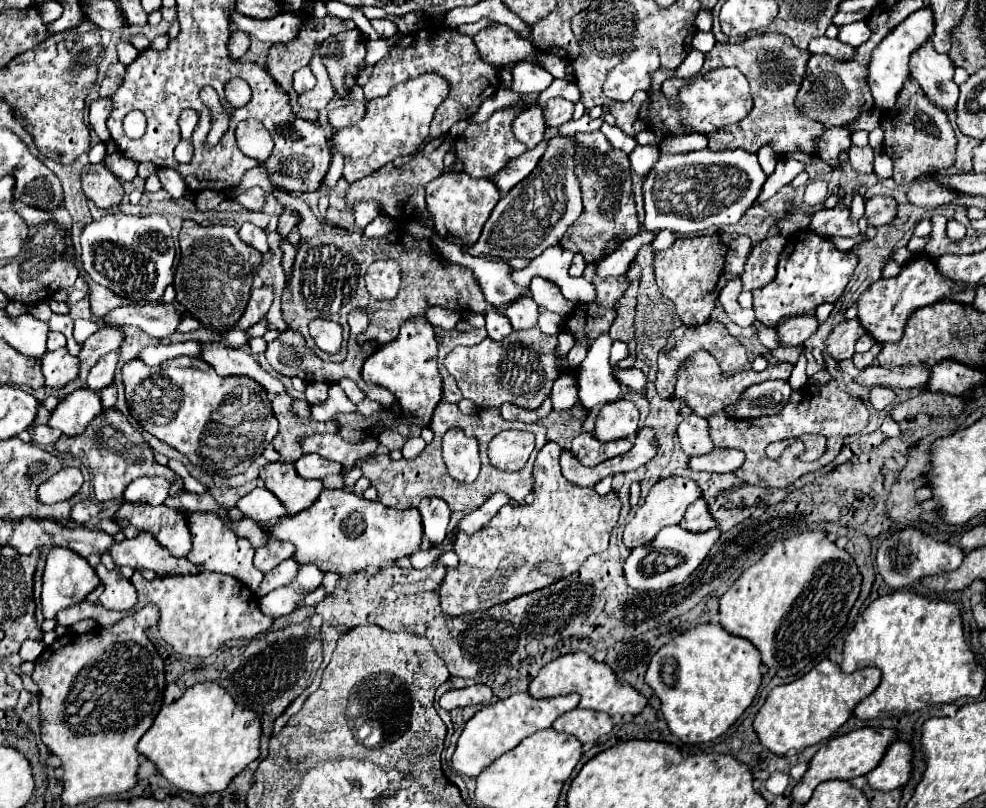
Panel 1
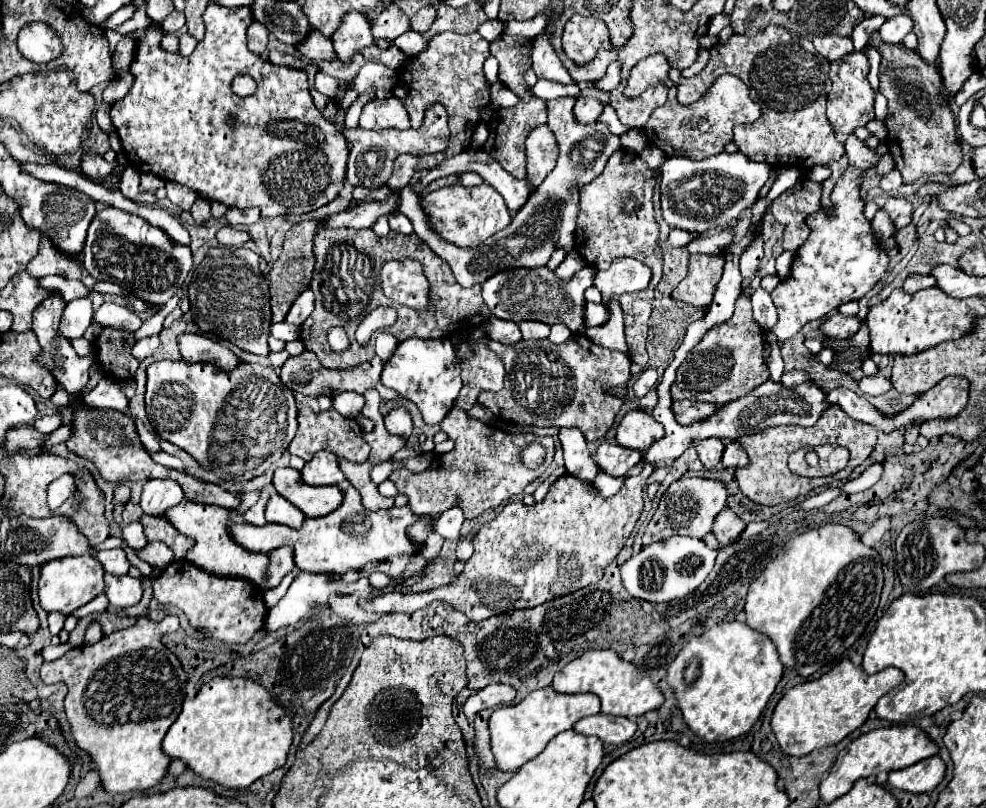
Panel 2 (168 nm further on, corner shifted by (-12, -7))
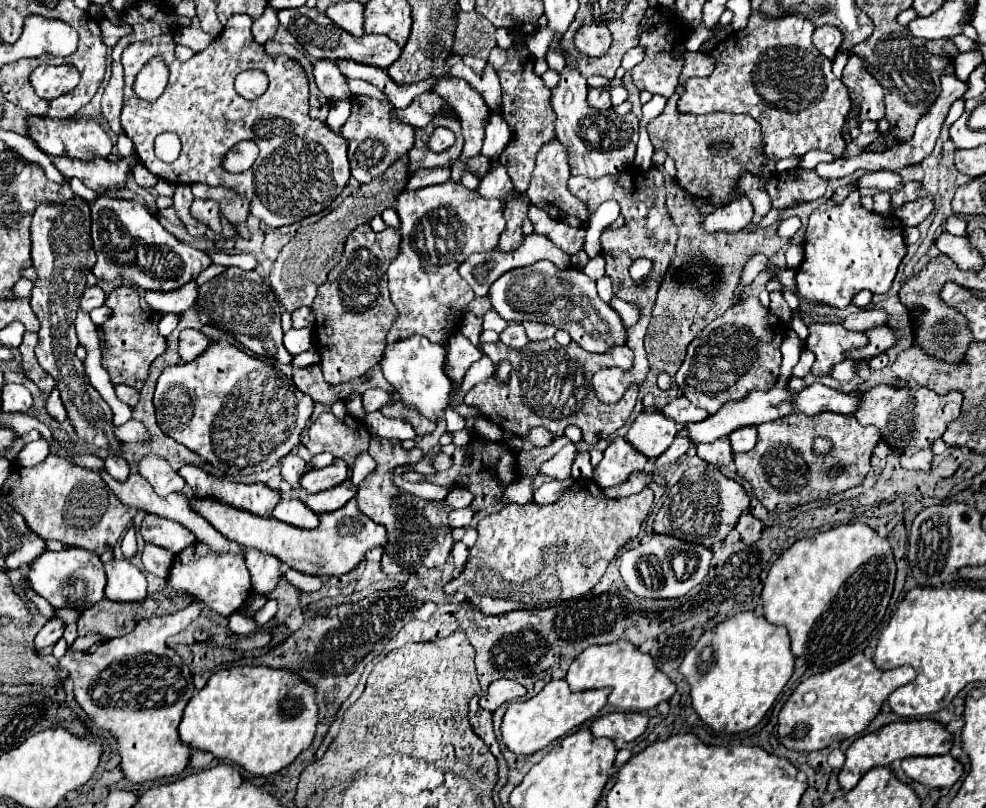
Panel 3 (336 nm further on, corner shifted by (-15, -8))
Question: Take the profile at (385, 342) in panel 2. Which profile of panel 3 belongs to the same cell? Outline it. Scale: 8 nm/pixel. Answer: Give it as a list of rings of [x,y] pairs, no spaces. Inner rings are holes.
[[[453,180],[443,184],[419,188],[415,192],[401,192],[397,198],[397,214],[401,218],[401,252],[391,262],[389,276],[389,292],[399,316],[387,334],[387,344],[395,344],[401,338],[413,335],[425,336],[431,342],[443,342],[453,332],[453,316],[459,320],[461,308],[465,308],[473,298],[473,290],[459,276],[457,266],[473,252],[489,252],[497,246],[501,232],[505,230],[503,218],[503,200],[487,200],[479,196],[475,190],[469,190]],[[445,208],[445,224],[463,224],[465,242],[463,248],[455,252],[441,254],[435,248],[435,226]],[[433,218],[433,222],[431,222]]]

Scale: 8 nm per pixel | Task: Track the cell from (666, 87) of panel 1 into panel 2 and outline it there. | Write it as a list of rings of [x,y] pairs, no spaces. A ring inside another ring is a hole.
[[[768,25],[764,31],[748,37],[748,35],[732,35],[726,43],[716,43],[710,49],[710,59],[706,67],[694,75],[692,79],[680,79],[678,87],[678,103],[680,105],[690,105],[706,95],[706,91],[712,87],[714,79],[724,75],[724,73],[734,73],[740,77],[748,87],[750,87],[750,97],[756,101],[762,109],[760,119],[751,124],[742,124],[734,128],[733,141],[738,149],[748,155],[752,161],[766,161],[772,167],[814,167],[814,165],[830,165],[832,161],[838,161],[844,155],[844,145],[836,141],[834,129],[830,127],[826,119],[826,99],[832,89],[832,81],[828,77],[830,63],[816,55],[816,49],[812,41],[806,37],[800,37],[796,33],[790,33],[784,27]]]

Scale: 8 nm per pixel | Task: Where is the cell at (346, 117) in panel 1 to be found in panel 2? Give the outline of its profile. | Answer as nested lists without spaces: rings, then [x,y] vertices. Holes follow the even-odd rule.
[[[390,97],[384,101],[370,101],[360,115],[360,127],[364,129],[410,129],[410,115],[400,103],[398,97]]]

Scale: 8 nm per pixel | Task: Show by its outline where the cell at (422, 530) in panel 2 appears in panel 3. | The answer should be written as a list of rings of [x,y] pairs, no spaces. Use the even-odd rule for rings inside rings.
[[[371,436],[371,458],[377,462],[375,470],[359,484],[357,490],[357,504],[359,510],[363,510],[373,522],[383,524],[387,528],[387,544],[381,558],[381,568],[385,574],[417,574],[421,570],[443,566],[451,548],[451,528],[447,524],[447,514],[451,512],[449,506],[443,502],[431,502],[421,500],[411,494],[401,496],[399,488],[393,484],[393,470],[401,464],[415,464],[423,458],[421,450],[411,448],[405,450],[399,440],[395,438],[381,438]],[[401,500],[401,502],[399,502]],[[397,506],[401,506],[401,512],[397,512]]]

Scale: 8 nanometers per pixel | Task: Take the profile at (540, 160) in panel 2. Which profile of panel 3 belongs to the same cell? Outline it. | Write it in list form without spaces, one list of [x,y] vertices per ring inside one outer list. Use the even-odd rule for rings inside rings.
[[[551,140],[551,142],[543,144],[537,154],[537,166],[533,170],[531,186],[525,194],[535,206],[543,208],[553,220],[559,220],[559,222],[573,226],[573,216],[575,216],[575,224],[583,224],[587,220],[587,208],[579,200],[575,200],[573,194],[569,192],[569,188],[567,188],[569,176],[571,174],[569,174],[569,164],[567,164],[567,150],[563,148],[561,142]]]

